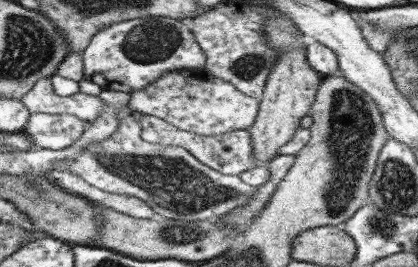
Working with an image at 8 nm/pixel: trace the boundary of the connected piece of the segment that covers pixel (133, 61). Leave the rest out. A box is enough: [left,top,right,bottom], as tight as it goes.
[82,17,206,93]

